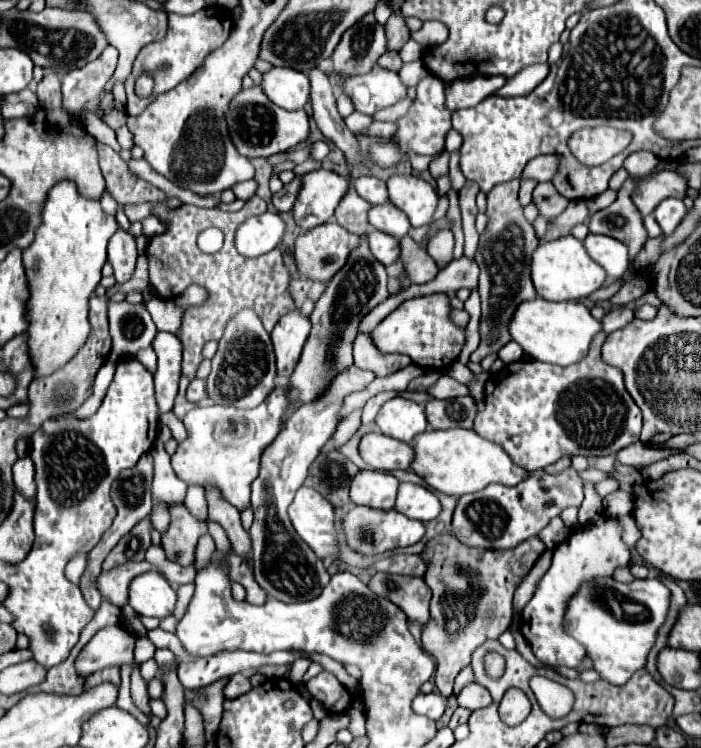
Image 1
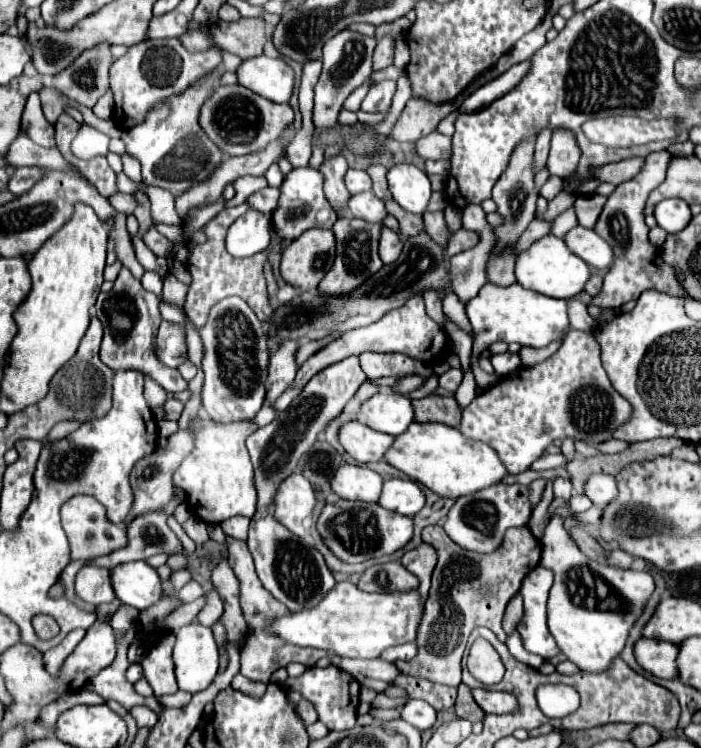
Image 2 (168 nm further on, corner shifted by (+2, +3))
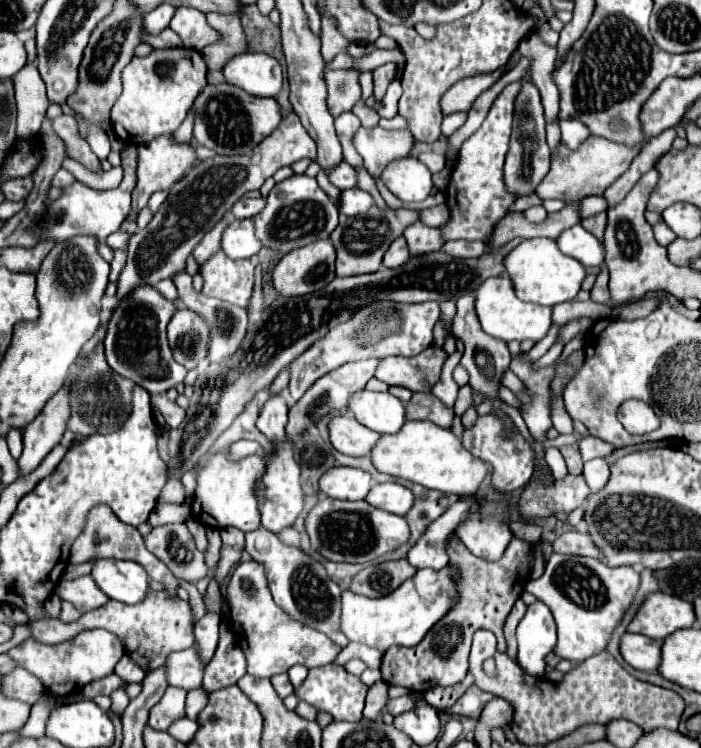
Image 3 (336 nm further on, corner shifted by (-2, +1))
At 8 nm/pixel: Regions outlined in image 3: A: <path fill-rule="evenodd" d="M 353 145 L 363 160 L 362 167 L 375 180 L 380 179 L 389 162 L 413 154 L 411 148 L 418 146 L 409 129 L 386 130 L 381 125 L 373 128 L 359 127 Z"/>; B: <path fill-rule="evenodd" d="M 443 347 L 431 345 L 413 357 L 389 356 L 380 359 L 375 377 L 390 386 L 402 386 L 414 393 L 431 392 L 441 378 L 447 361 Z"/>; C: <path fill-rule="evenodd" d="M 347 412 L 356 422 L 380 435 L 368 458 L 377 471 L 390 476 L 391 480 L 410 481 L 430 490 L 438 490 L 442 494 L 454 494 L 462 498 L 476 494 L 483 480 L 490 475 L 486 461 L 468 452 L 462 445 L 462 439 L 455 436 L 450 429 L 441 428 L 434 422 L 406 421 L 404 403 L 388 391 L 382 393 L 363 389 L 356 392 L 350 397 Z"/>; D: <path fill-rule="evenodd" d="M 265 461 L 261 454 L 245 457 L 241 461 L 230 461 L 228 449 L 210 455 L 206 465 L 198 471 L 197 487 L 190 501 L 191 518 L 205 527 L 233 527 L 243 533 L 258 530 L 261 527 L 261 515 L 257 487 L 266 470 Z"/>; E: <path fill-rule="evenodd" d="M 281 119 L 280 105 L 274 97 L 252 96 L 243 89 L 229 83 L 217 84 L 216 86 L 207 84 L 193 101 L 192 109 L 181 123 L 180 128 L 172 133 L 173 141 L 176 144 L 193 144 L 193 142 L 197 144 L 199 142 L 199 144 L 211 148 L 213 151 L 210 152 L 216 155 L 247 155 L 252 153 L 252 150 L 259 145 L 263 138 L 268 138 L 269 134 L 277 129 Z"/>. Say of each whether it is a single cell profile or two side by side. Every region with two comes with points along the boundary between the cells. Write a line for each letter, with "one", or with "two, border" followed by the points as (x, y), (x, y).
A: one
B: one
C: two, border (405, 420), (395, 433), (379, 434)
D: one
E: two, border (192, 110), (193, 123), (191, 132), (194, 141)

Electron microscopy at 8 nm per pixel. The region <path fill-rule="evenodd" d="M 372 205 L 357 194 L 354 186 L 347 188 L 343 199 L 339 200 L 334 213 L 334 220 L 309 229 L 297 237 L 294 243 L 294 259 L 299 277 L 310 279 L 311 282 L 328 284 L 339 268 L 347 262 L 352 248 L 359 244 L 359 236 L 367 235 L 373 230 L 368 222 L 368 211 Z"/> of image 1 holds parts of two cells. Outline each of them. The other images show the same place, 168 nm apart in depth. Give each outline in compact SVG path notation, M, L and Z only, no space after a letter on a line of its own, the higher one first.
M354 186L347 188L343 199L339 200L334 213L335 222L357 236L367 235L373 230L368 222L368 211L372 205L357 194Z
M335 220L307 230L299 235L294 243L293 255L299 277L310 279L311 282L319 281L328 284L339 268L347 262L347 256L356 244L359 244L359 236L347 232Z

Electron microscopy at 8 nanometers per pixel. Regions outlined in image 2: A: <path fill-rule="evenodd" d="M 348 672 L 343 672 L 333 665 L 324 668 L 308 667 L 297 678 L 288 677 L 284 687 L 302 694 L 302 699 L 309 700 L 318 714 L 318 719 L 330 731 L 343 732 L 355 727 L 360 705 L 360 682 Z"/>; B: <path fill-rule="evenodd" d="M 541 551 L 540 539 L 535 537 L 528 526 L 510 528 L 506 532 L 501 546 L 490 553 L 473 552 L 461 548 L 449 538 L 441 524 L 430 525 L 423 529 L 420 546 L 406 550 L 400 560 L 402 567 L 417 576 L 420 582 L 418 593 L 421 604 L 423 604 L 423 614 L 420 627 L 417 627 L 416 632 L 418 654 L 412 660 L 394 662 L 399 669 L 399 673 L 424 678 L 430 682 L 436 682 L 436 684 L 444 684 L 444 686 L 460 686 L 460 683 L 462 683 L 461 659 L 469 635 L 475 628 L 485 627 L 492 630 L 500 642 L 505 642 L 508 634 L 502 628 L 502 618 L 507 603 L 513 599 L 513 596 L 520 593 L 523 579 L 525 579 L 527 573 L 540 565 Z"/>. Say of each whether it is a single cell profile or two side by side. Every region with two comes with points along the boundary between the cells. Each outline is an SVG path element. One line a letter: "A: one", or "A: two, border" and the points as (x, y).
A: one
B: two, border (422, 542), (428, 543), (436, 555), (435, 565), (431, 573), (431, 583), (423, 603)

